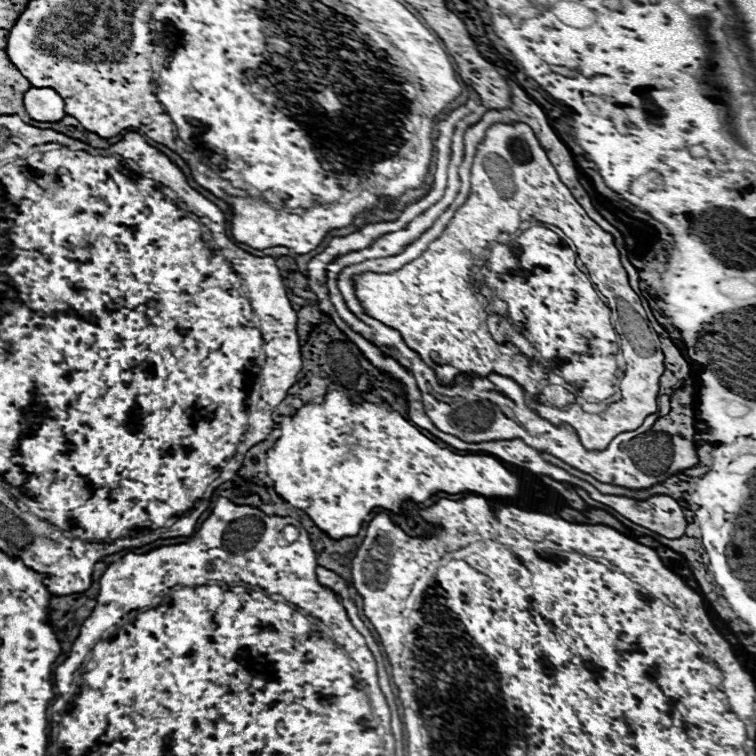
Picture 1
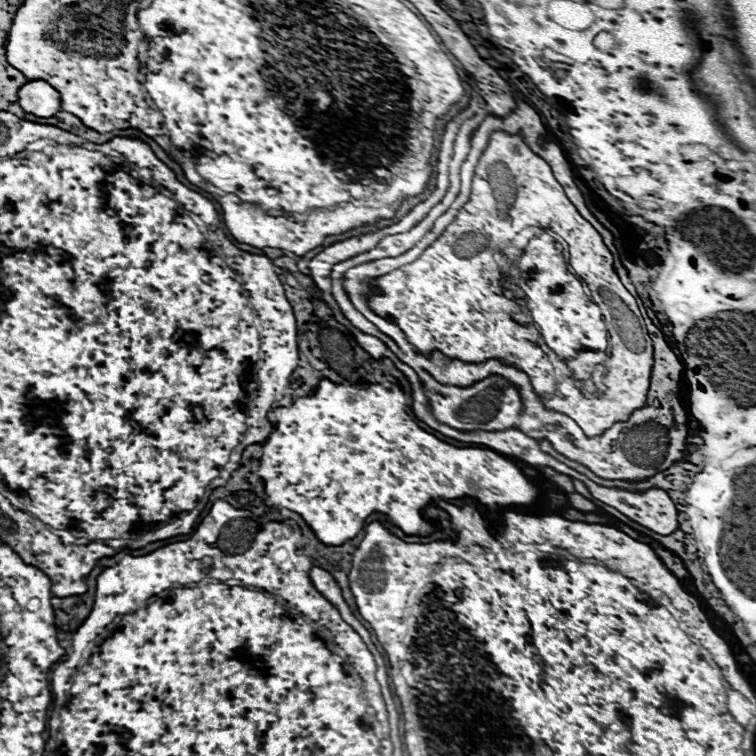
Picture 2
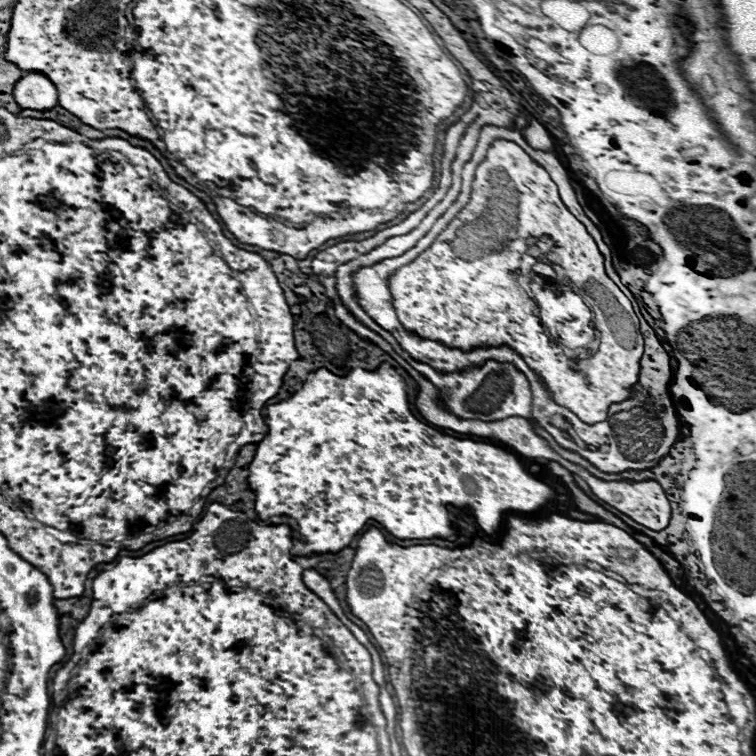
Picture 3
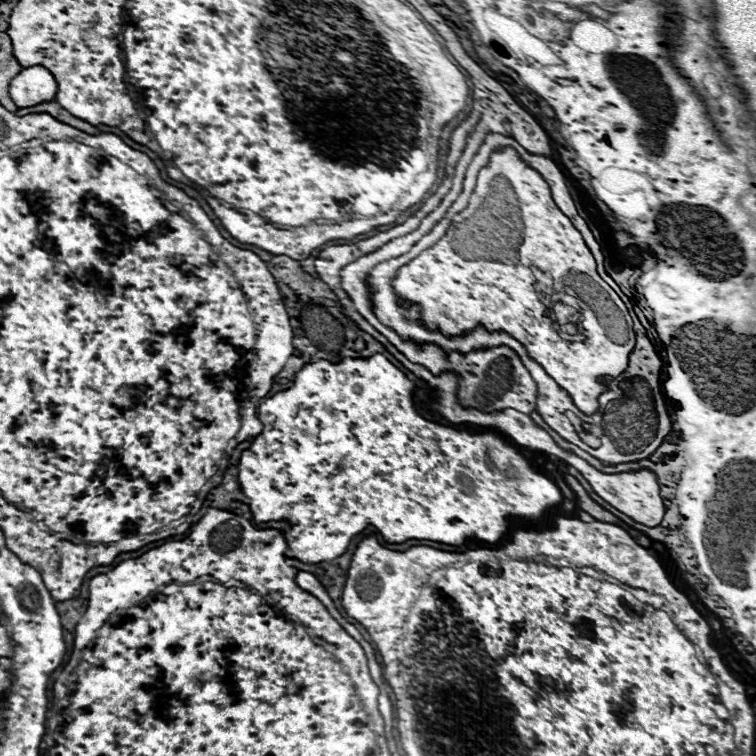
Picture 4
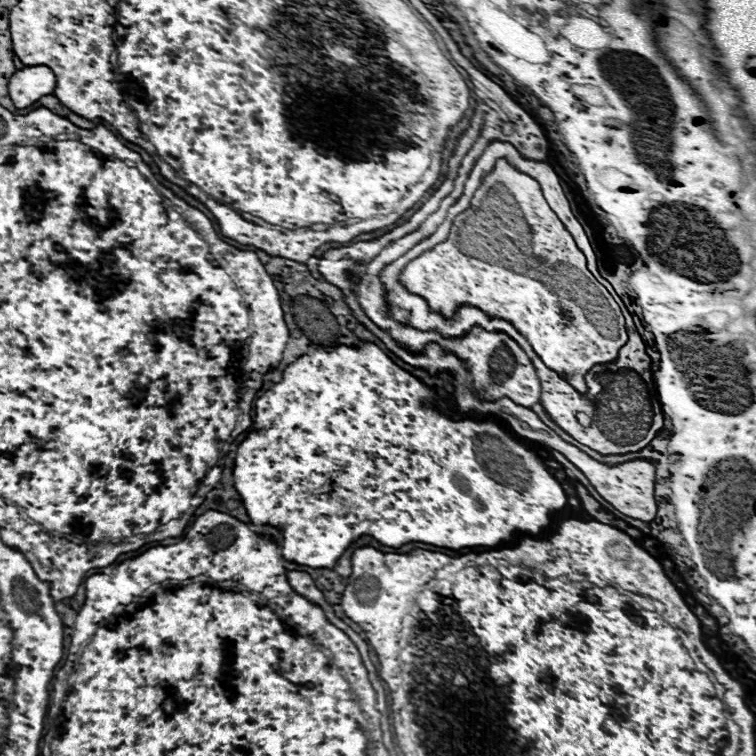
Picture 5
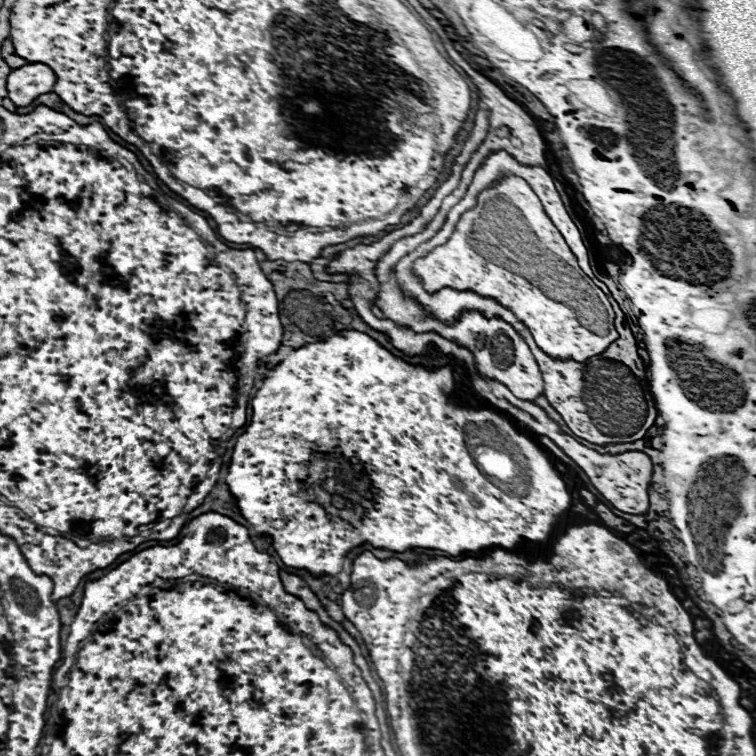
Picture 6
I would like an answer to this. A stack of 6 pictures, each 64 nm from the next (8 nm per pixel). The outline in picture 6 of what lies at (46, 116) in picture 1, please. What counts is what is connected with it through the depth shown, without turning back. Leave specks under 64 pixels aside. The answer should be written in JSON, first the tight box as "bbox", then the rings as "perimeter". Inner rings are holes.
{"bbox":[6,62,56,108],"perimeter":[[[32,62],[20,68],[14,68],[8,74],[6,90],[10,100],[18,108],[22,108],[22,106],[28,106],[32,100],[36,100],[40,94],[52,92],[54,82],[56,82],[56,74],[52,72],[52,68],[40,62]]]}

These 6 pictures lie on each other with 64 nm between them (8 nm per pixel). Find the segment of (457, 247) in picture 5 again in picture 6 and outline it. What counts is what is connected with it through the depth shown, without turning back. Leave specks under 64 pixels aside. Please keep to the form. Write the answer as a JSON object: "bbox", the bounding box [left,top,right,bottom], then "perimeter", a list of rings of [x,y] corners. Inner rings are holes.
{"bbox":[414,176,616,362],"perimeter":[[[508,176],[498,186],[484,190],[478,196],[476,208],[460,216],[450,240],[414,264],[428,292],[452,286],[456,290],[468,288],[484,296],[494,296],[528,326],[536,344],[550,356],[574,358],[578,362],[600,356],[616,336],[588,336],[588,328],[576,320],[572,308],[544,296],[542,290],[528,280],[536,276],[532,272],[538,270],[538,266],[548,266],[548,270],[556,266],[556,276],[584,276],[560,232],[556,232],[554,224],[544,216],[538,196],[518,176]]]}

